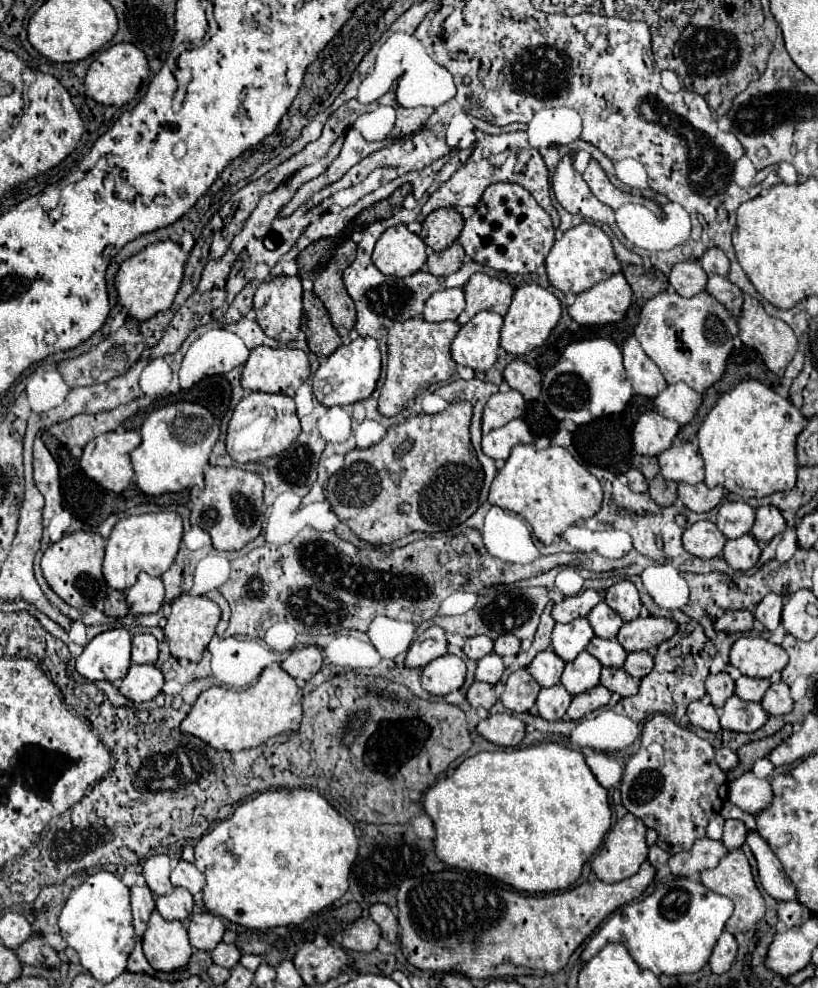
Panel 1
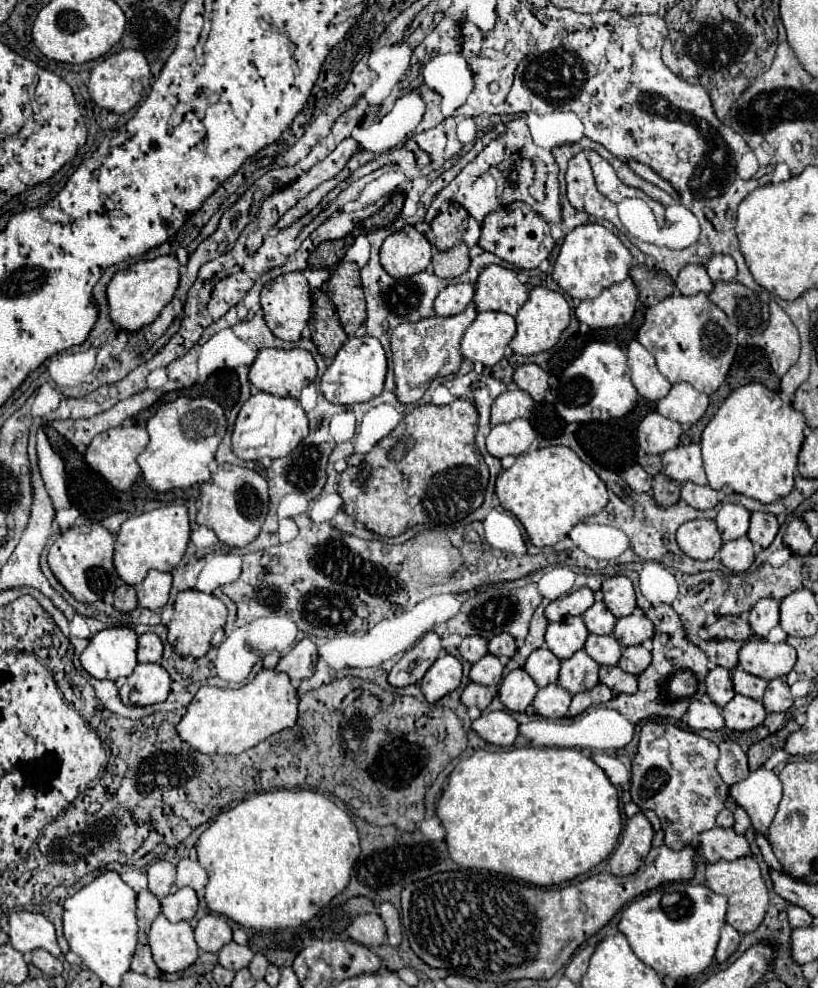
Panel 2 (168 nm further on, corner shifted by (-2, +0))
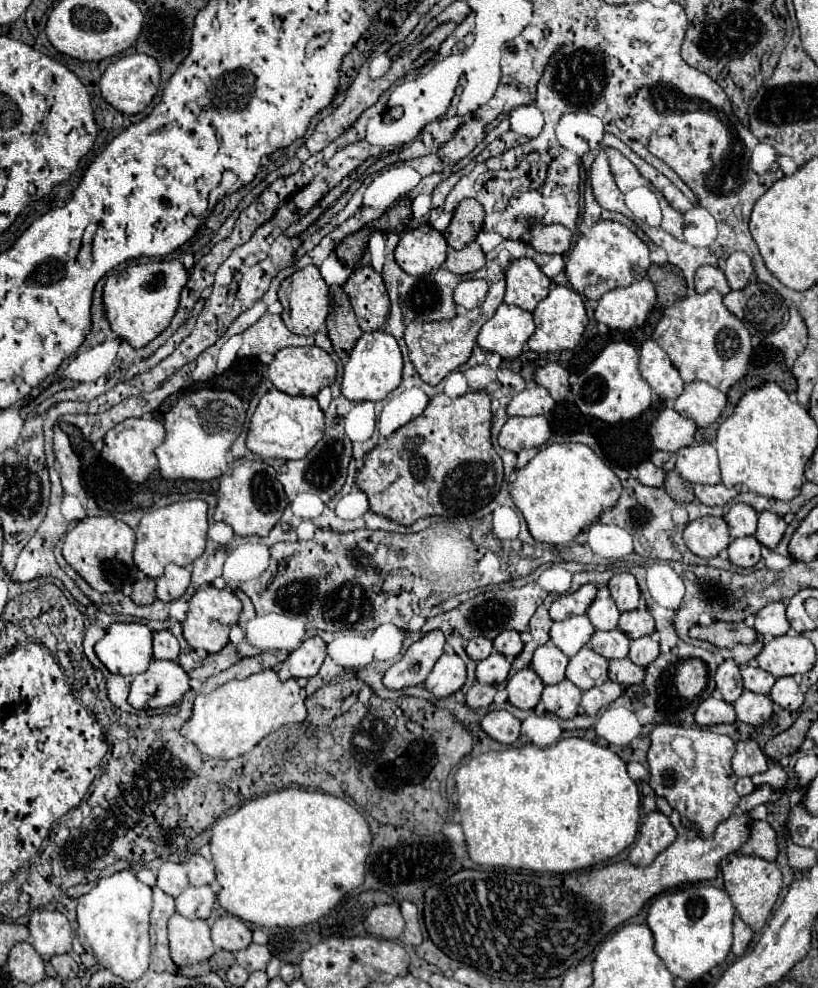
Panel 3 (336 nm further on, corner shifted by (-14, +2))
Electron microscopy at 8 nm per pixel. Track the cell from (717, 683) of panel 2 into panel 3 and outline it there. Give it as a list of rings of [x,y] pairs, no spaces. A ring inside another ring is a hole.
[[[727,659],[719,665],[719,669],[715,673],[715,683],[727,703],[735,703],[739,699],[739,695],[743,693],[743,681],[741,681],[739,667],[731,659]]]

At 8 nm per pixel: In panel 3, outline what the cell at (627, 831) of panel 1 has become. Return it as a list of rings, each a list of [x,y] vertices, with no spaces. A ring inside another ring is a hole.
[[[659,811],[649,813],[645,823],[639,829],[635,843],[629,849],[629,861],[637,867],[651,865],[653,859],[663,849],[667,849],[675,837],[677,837],[677,831],[669,823],[669,817],[665,817]]]

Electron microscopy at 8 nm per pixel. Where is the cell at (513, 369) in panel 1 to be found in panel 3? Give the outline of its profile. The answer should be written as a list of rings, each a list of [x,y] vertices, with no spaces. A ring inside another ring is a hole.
[[[547,363],[535,371],[535,383],[545,387],[555,401],[563,401],[569,393],[569,373],[559,363]]]

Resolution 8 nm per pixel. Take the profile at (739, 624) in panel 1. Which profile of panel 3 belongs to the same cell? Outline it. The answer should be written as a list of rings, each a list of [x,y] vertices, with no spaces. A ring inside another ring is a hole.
[[[715,621],[709,627],[701,627],[695,625],[689,631],[689,637],[693,639],[701,639],[701,641],[709,641],[715,647],[735,647],[739,643],[755,643],[757,641],[757,633],[753,627],[747,627],[745,621],[739,623],[725,623],[725,621]]]

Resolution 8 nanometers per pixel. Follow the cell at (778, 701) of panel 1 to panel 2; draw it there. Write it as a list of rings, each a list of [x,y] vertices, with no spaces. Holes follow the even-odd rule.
[[[783,679],[769,681],[761,701],[763,701],[767,711],[775,711],[775,713],[781,713],[781,711],[787,711],[787,709],[793,707],[791,689],[789,689],[789,685]]]

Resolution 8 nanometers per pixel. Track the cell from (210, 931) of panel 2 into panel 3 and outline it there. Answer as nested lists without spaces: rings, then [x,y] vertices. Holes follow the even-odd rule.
[[[223,915],[213,923],[211,939],[215,947],[235,953],[251,945],[251,929],[239,917]]]

